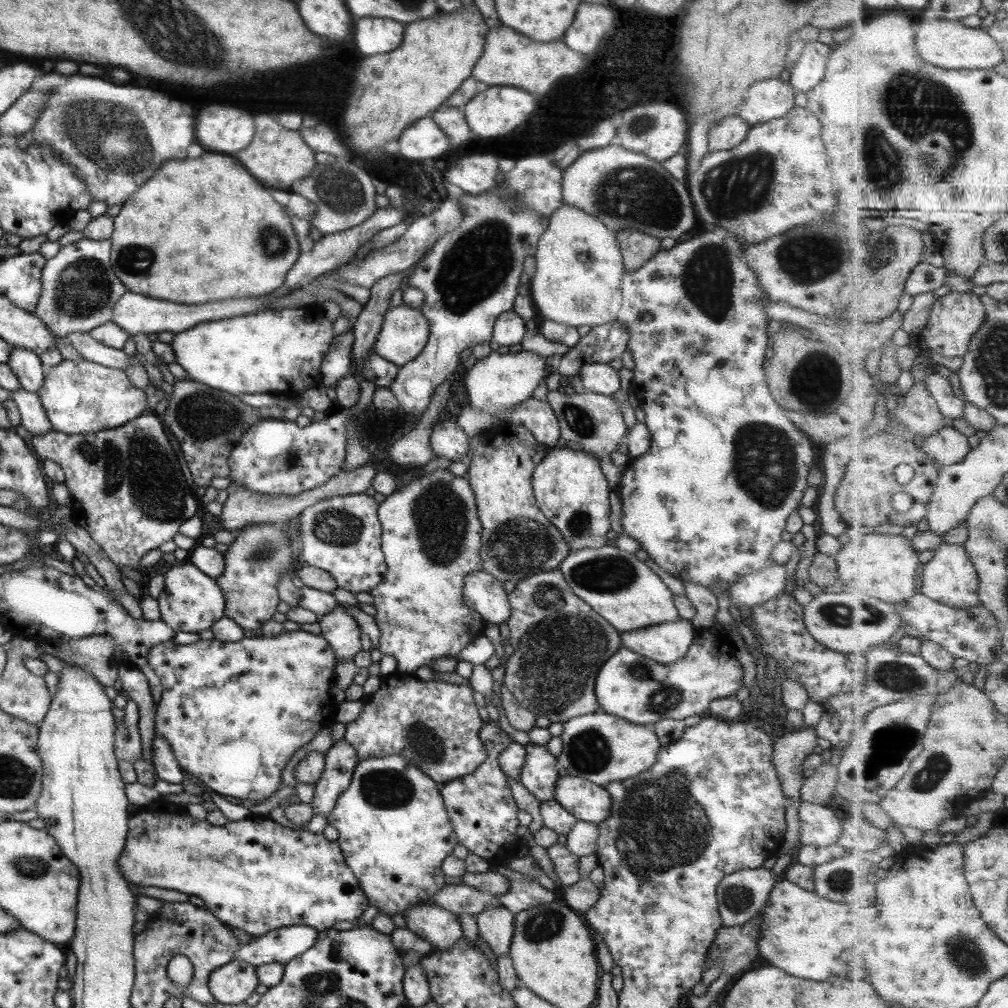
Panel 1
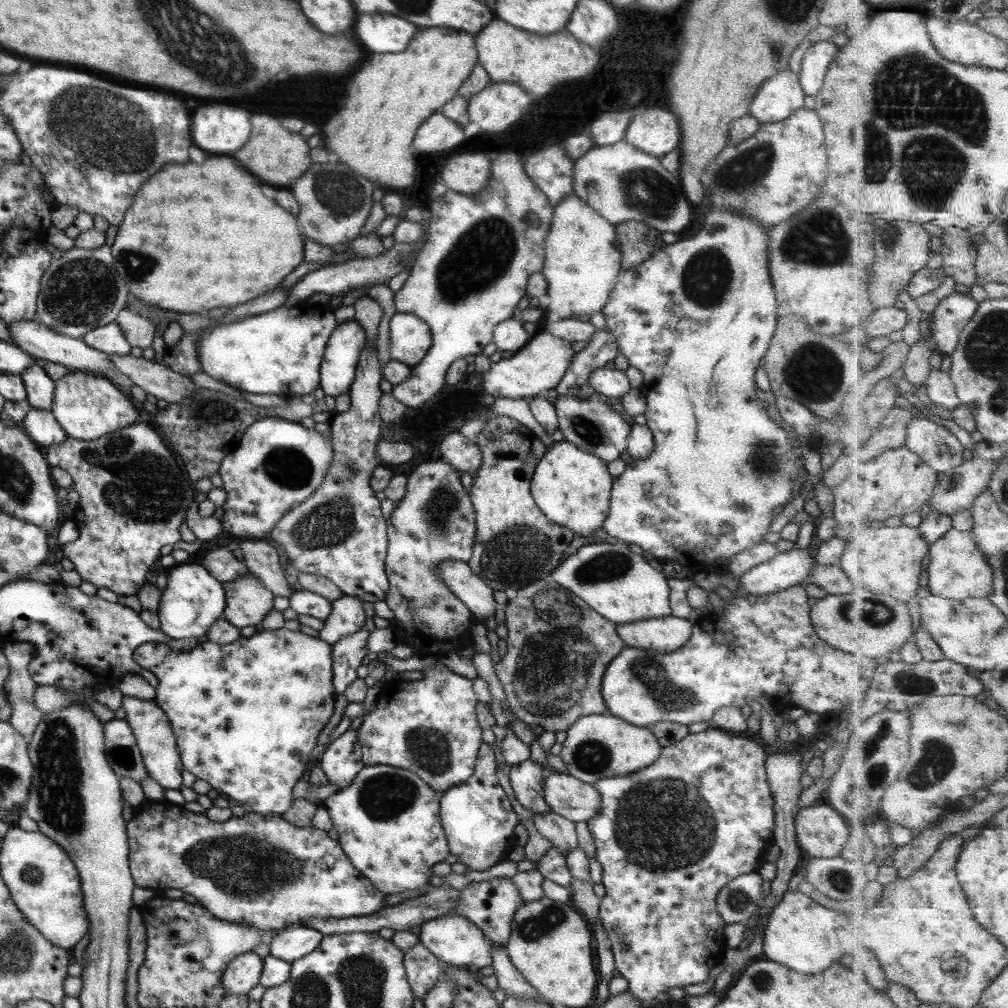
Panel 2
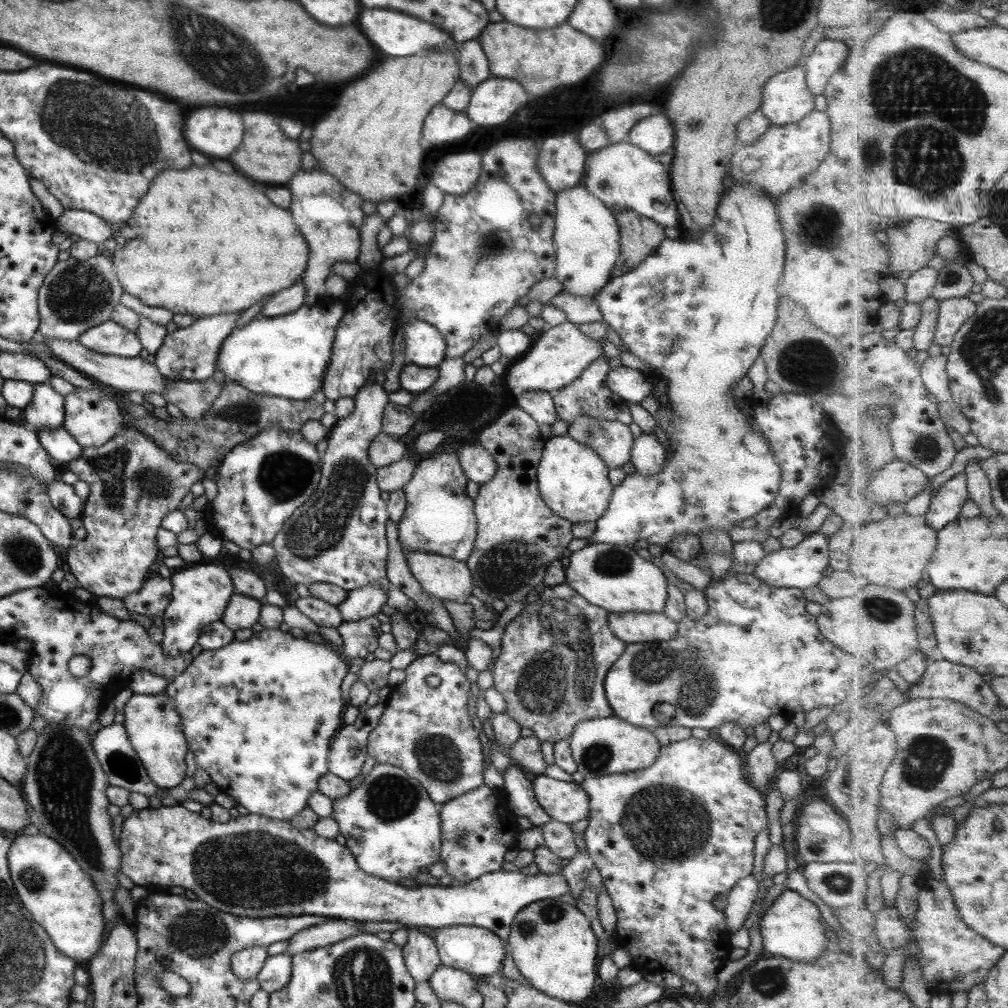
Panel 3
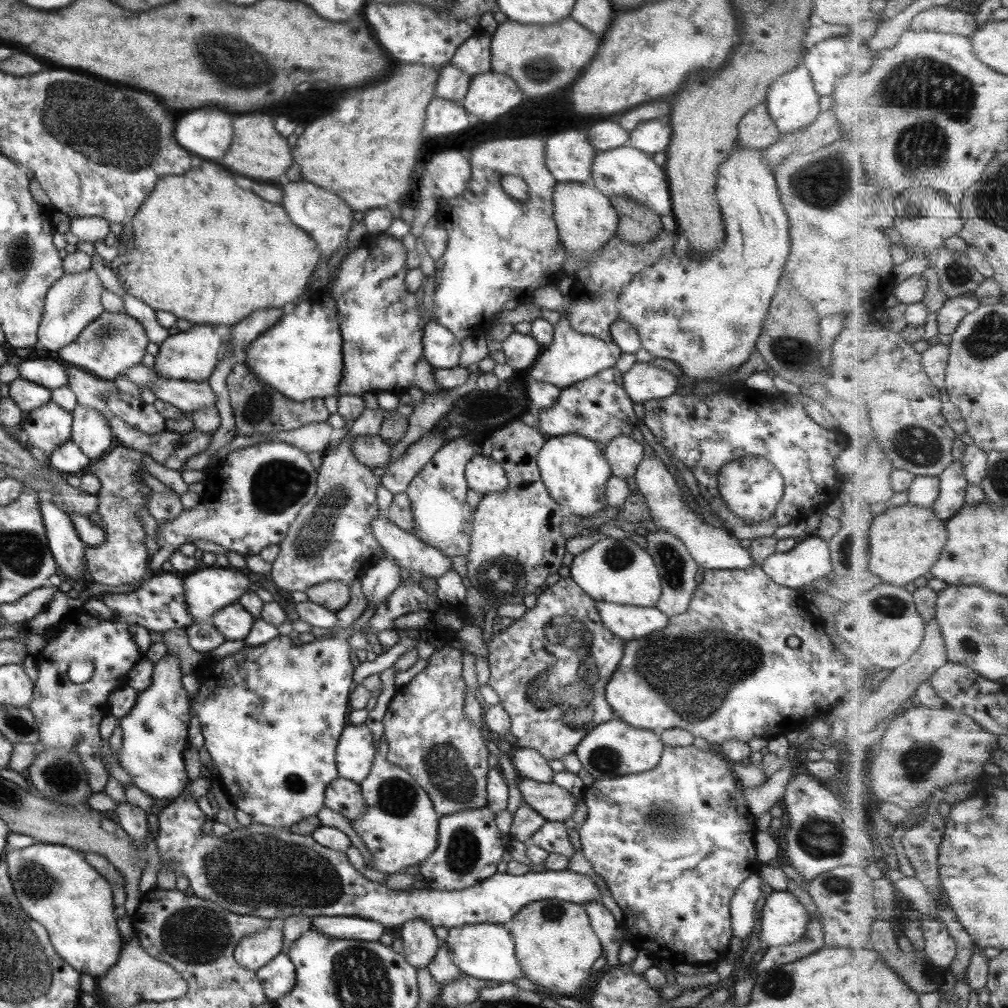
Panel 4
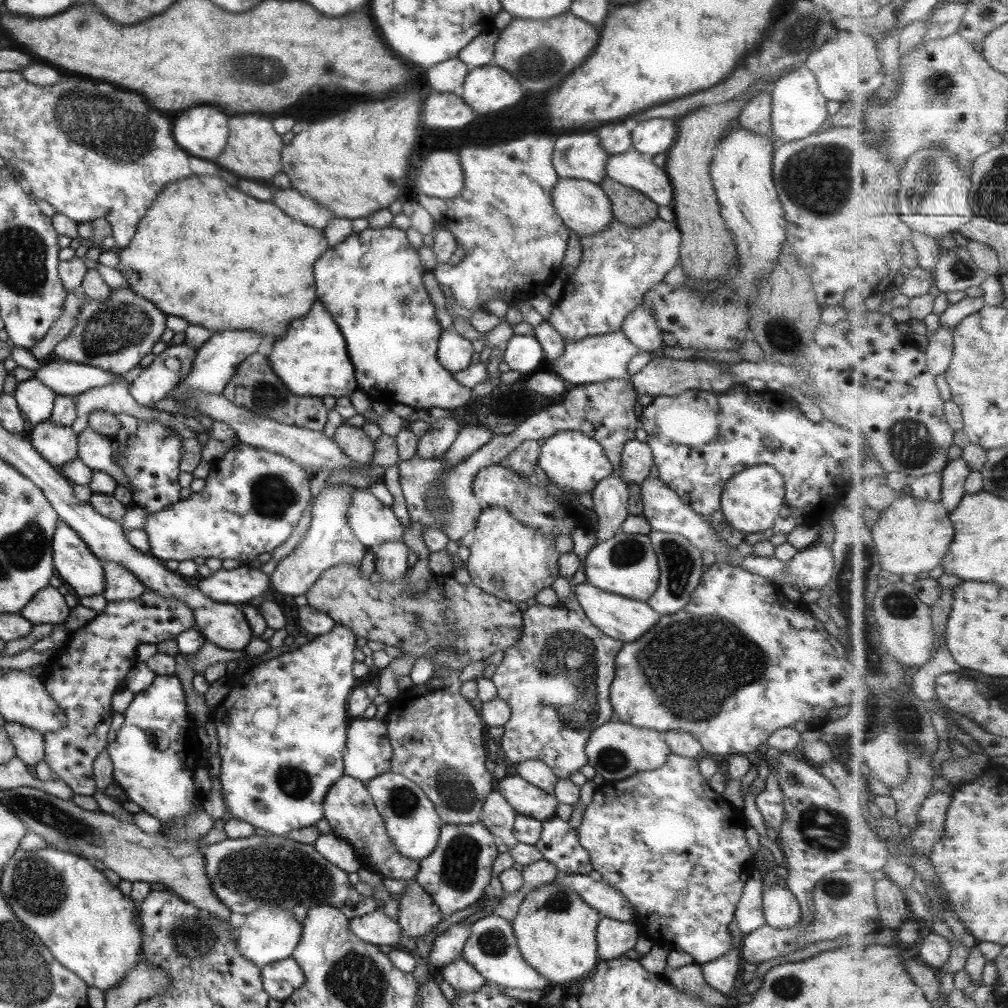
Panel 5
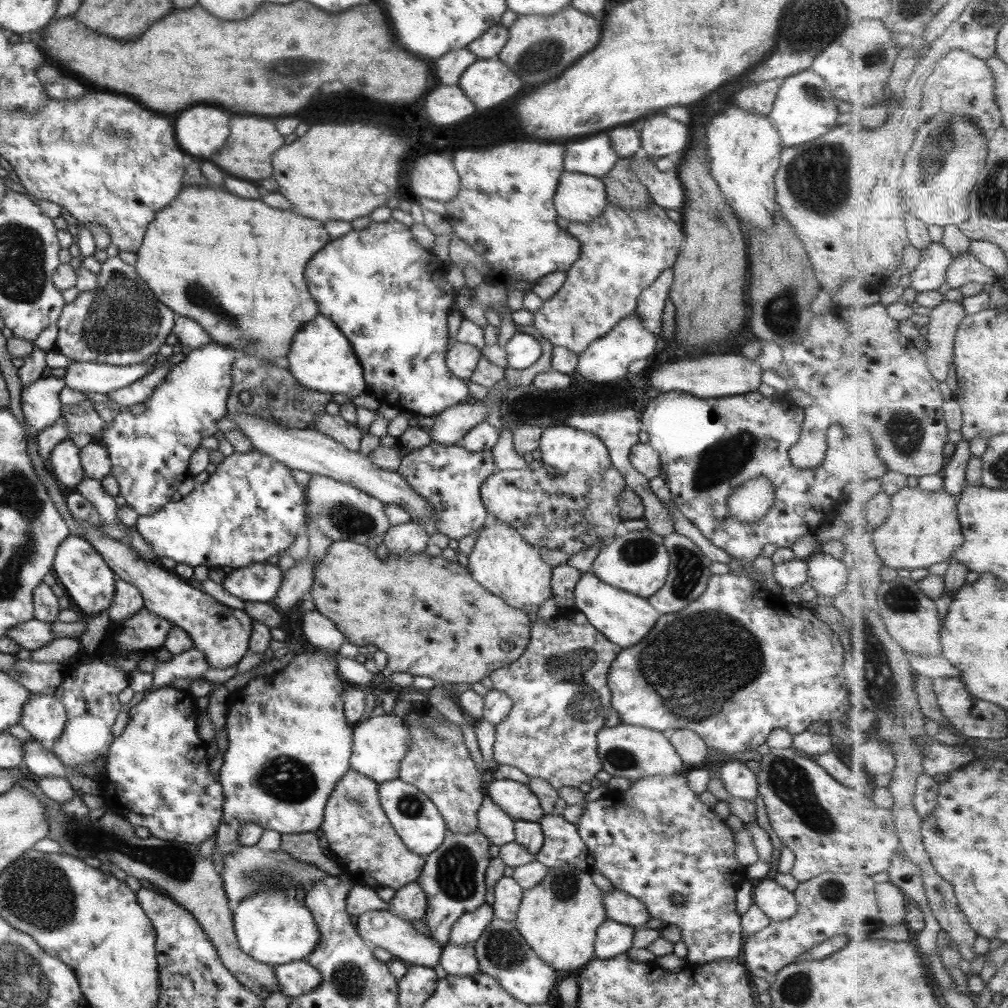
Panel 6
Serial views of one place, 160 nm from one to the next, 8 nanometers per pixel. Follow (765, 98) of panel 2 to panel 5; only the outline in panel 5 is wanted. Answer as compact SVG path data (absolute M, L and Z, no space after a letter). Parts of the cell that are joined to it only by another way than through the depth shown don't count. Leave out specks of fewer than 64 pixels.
M803 64L772 83L770 93L770 123L773 138L780 142L798 141L822 130L832 106L819 92L811 71Z

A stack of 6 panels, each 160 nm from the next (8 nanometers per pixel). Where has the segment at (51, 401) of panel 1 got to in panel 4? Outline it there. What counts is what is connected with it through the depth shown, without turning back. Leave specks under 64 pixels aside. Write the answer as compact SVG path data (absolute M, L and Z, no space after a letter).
M76 403L72 410L70 439L92 462L106 454L115 438L105 413Z

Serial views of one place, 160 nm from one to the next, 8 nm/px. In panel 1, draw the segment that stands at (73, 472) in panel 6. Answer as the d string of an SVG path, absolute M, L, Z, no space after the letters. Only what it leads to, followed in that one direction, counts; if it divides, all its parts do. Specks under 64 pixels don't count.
M11 347L6 363L25 390L36 392L41 386L44 369L34 351Z

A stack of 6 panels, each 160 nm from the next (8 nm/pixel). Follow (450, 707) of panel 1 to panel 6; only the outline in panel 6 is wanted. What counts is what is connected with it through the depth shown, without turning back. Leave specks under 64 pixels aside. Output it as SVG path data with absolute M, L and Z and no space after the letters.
M415 708L414 710L421 715L421 722L419 724L405 722L407 729L409 729L408 736L410 737L408 738L406 754L400 758L398 778L402 782L415 786L415 789L419 790L436 806L445 823L447 832L469 834L477 830L477 811L485 798L485 783L482 778L484 769L477 768L475 762L469 757L469 750L463 743L463 736L457 724L451 724L446 719L443 722L439 722L433 716L422 714Z

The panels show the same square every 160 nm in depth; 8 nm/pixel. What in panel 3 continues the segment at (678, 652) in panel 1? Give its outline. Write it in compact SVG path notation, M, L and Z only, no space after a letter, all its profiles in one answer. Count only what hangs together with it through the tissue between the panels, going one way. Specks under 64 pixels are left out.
M623 612L608 616L611 632L623 642L658 642L676 637L677 623L663 613Z

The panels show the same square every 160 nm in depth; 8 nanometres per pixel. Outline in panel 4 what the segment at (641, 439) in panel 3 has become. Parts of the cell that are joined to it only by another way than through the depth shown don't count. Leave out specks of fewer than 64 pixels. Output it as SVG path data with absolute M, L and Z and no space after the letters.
M651 453L651 456L644 454L641 461L637 463L633 477L637 490L643 495L650 510L648 520L655 526L664 528L663 532L677 537L697 566L702 566L704 570L737 570L752 565L748 549L741 548L738 539L729 531L702 522L695 517L691 509L684 507L675 479L655 454Z

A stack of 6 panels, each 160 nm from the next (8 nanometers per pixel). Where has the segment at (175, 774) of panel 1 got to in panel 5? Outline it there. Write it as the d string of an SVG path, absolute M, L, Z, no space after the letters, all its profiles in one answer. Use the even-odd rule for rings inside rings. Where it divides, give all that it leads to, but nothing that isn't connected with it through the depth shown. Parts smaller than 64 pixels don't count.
M239 566L230 570L214 570L211 576L202 577L196 589L215 602L241 606L248 600L259 599L267 590L269 578L259 569ZM155 676L150 686L133 696L123 712L123 719L125 721L115 733L115 739L105 747L112 764L113 784L124 791L126 800L138 804L161 825L186 825L186 816L197 809L197 798L202 797L193 786L193 772L206 755L195 736L197 727L187 713L180 681L176 676Z

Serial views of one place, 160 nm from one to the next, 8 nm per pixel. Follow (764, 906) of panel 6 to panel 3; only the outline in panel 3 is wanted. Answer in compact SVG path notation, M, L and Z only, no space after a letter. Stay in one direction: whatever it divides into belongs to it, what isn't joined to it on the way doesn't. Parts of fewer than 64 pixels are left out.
M785 889L765 911L758 922L764 955L783 957L793 962L813 962L823 952L831 950L830 928L821 927L824 910L792 890Z

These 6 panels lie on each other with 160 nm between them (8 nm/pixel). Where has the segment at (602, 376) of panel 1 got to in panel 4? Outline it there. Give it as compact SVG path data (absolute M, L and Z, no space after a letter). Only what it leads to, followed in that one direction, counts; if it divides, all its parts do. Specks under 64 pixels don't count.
M639 362L622 374L622 385L627 398L639 404L672 395L678 386L676 379L664 365Z

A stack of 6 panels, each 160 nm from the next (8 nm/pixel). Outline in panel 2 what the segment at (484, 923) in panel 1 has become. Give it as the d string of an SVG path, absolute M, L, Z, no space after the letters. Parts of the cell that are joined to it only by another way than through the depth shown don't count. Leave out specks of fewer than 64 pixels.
M490 944L492 961L488 971L496 976L499 988L504 990L505 995L513 995L518 999L529 997L541 999L537 992L527 984L525 977L511 964L503 945Z

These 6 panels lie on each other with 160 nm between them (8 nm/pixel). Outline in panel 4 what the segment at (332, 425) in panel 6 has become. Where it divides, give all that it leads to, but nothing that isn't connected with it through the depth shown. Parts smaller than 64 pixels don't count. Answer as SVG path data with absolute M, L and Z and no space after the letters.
M362 434L352 440L351 454L359 464L371 469L384 466L390 460L391 448L378 434Z

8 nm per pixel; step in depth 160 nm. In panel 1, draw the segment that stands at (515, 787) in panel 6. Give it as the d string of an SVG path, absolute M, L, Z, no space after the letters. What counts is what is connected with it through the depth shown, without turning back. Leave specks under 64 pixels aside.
M561 773L555 783L554 798L576 820L597 824L609 818L611 799L603 787L583 778Z

